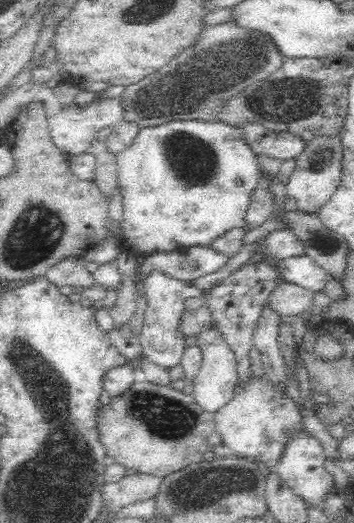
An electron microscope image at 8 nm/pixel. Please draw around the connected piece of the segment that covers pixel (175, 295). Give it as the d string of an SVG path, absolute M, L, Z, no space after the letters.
M152 272L144 281L145 295L148 306L144 314L143 327L139 336L141 352L152 362L162 368L169 369L181 364L186 350L186 335L181 331L181 320L187 308L185 300L190 297L201 297L203 292L190 285L186 281L179 281L166 276L162 272Z

